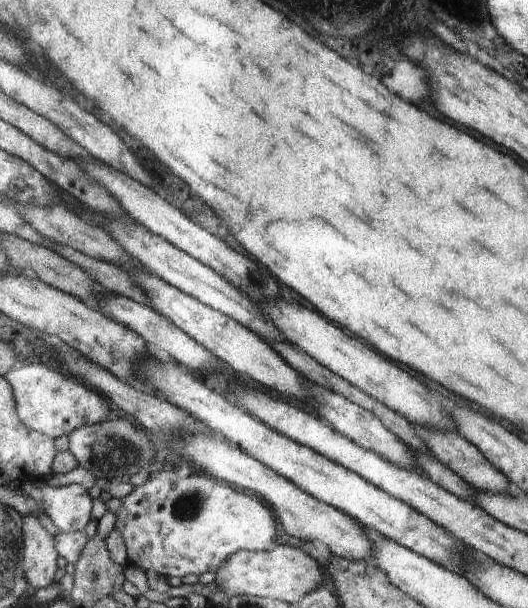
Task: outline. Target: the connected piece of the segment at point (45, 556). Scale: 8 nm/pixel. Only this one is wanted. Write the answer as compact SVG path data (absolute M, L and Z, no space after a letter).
M24 516L26 557L25 575L30 585L36 589L49 587L55 582L59 573L58 543L56 536L51 535L39 517Z

